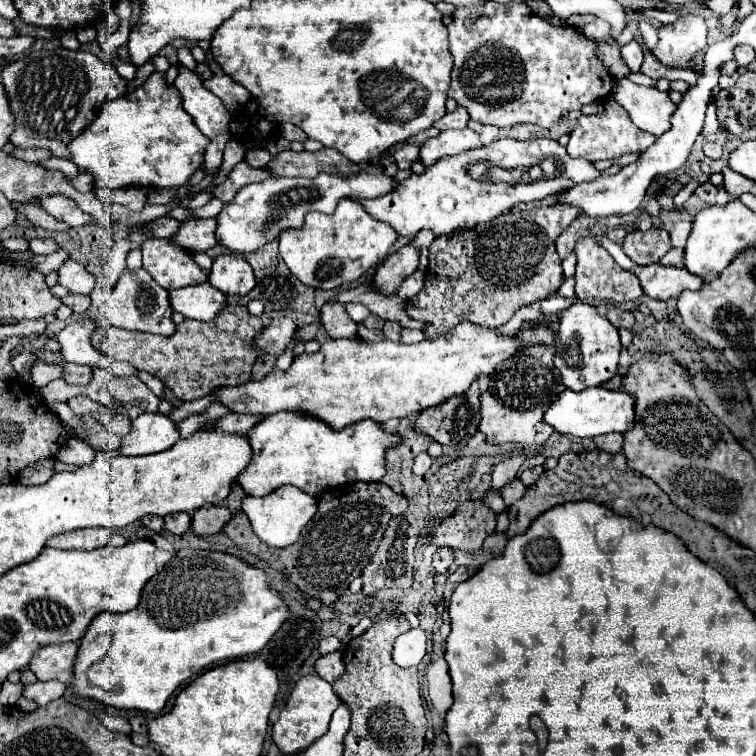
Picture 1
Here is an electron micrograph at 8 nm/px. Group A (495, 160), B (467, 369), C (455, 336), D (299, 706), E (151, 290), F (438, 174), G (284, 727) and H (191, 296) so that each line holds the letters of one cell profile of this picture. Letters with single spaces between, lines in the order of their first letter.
A F
B C
D G
E
H

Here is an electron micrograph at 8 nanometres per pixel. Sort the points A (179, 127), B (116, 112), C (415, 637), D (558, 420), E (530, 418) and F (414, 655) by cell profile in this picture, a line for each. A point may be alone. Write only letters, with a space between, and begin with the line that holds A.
A B
C F
D
E

